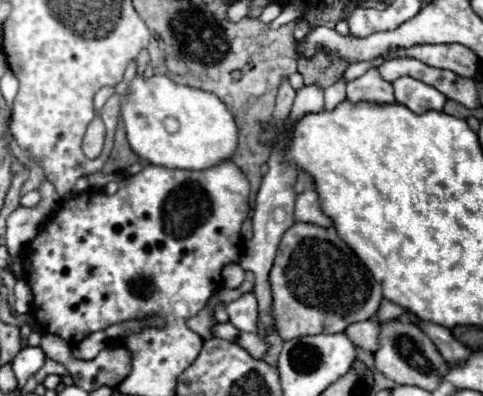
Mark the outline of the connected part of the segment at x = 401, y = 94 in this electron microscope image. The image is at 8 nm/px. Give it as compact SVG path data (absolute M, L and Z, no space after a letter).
M398 77L392 83L392 87L394 87L396 101L406 105L414 113L426 113L430 109L442 111L444 103L448 101L446 95L442 95L438 89L412 77Z

